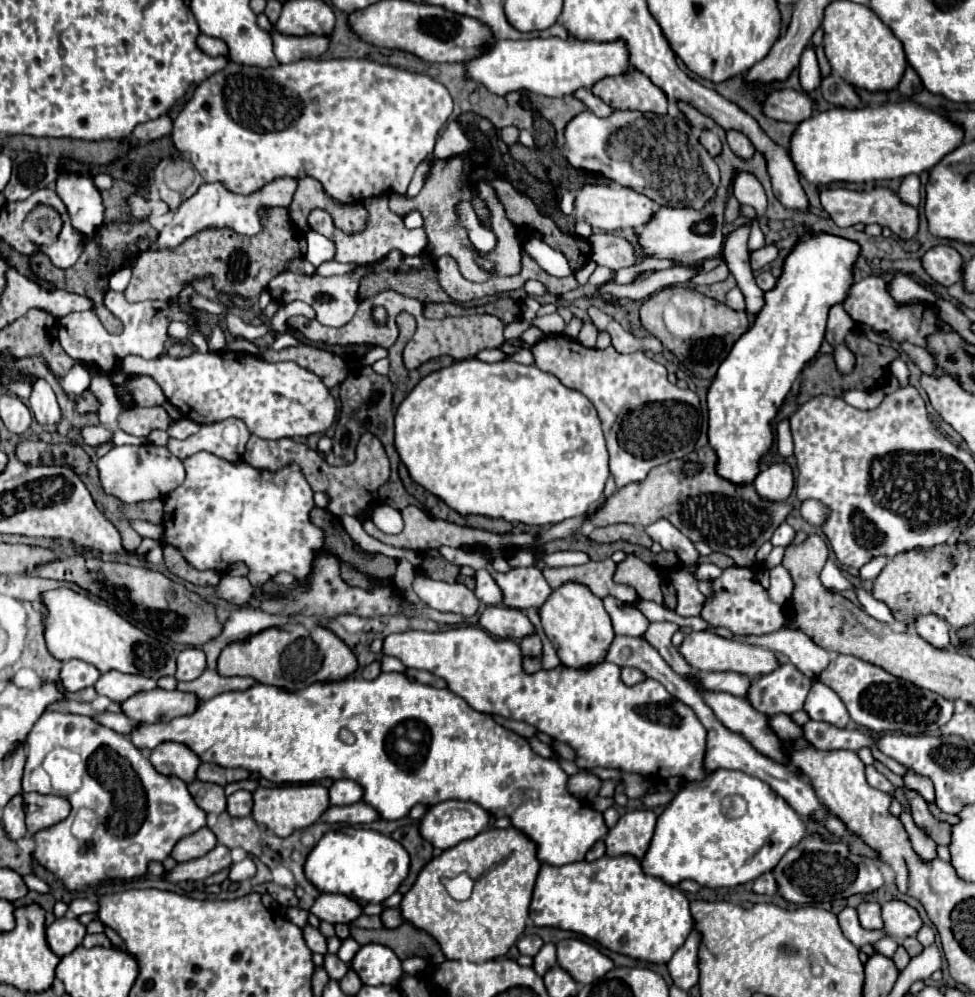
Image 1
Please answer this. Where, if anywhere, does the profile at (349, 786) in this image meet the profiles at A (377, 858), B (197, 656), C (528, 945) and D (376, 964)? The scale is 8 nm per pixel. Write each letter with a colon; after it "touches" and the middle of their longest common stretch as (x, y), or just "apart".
A: apart
B: apart
C: apart
D: apart

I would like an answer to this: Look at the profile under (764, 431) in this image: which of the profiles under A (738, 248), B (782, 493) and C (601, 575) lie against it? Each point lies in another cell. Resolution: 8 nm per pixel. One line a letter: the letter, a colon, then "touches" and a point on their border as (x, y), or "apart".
A: touches (762, 305)
B: touches (756, 476)
C: apart

